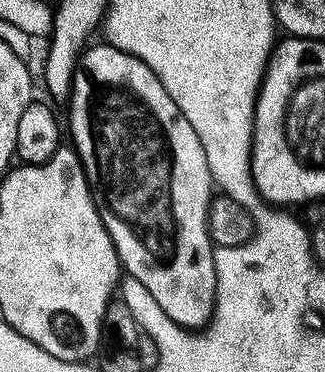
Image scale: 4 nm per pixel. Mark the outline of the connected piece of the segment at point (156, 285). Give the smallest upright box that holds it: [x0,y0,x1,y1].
[67,45,217,332]

